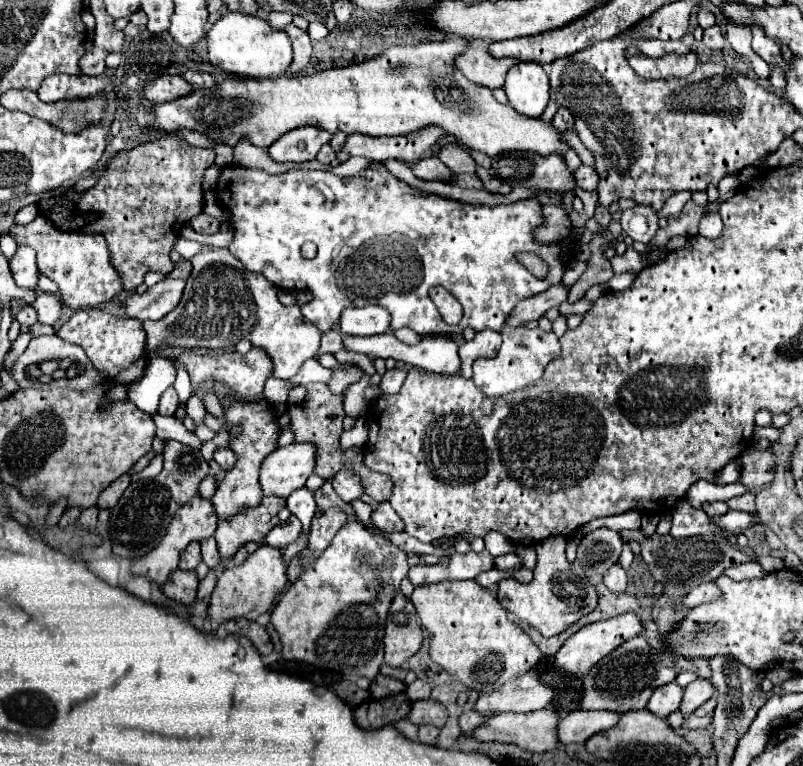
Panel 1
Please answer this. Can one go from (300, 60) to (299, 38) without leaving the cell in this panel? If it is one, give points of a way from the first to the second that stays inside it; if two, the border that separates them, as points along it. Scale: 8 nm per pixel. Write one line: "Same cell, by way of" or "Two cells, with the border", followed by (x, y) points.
Same cell, by way of (299, 49)

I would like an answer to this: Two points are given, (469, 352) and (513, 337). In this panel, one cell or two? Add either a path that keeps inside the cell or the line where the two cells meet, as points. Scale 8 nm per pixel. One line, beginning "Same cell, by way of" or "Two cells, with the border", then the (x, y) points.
Two cells, with the border (471, 379), (473, 376), (473, 365), (476, 360), (496, 357), (496, 354), (500, 351), (503, 342), (500, 331)

